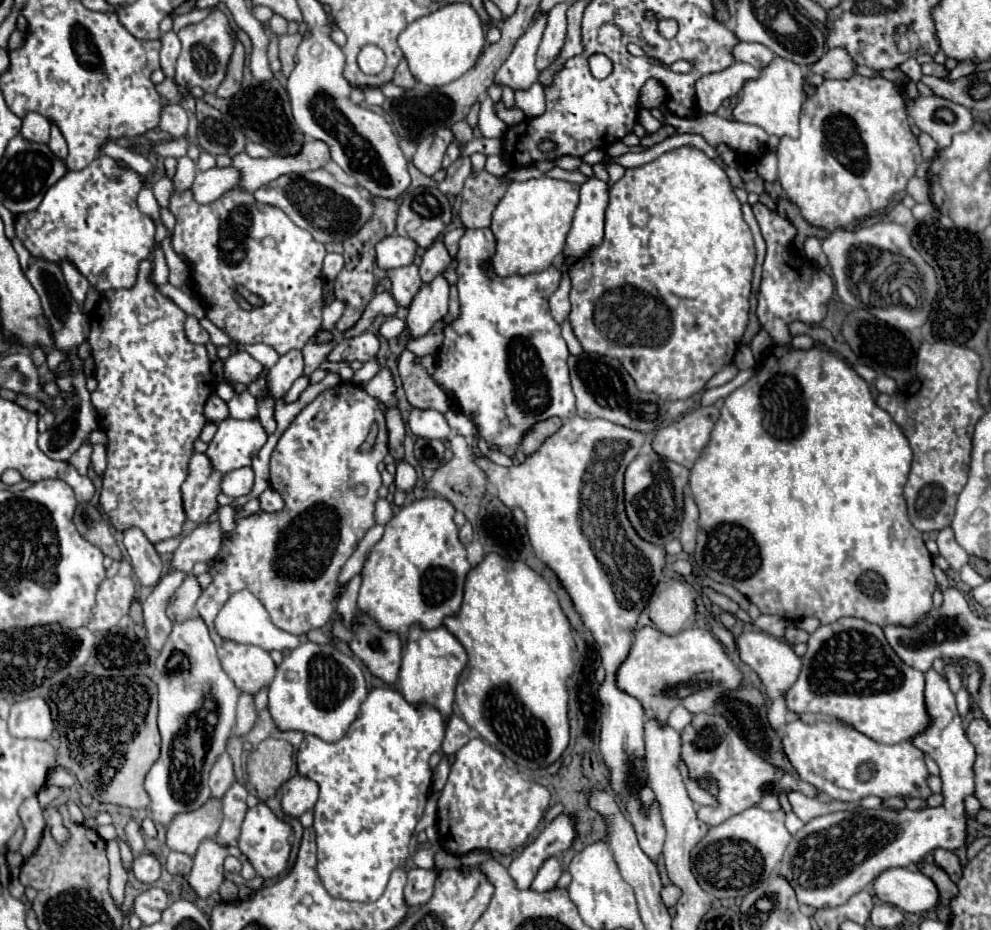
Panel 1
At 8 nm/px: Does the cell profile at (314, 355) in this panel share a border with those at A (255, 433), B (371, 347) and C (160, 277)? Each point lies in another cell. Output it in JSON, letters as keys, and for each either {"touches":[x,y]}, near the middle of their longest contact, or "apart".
{"A":"apart","B":{"touches":[330,351]},"C":"apart"}

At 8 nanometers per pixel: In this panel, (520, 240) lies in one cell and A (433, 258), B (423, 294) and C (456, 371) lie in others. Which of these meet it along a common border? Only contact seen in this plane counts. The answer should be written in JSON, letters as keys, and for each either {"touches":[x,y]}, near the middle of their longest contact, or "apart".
{"A":"apart","B":"apart","C":{"touches":[518,275]}}

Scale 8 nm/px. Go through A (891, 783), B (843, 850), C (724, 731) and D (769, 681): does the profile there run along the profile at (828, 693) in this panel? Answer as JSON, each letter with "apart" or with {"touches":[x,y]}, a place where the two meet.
{"A":{"touches":[862,731]},"B":{"touches":[927,709]},"C":"apart","D":{"touches":[793,684]}}

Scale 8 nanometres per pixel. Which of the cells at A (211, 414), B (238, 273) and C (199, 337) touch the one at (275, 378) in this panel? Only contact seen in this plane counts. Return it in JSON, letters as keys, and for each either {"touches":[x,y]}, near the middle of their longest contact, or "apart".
{"A":"apart","B":{"touches":[291,349]},"C":"apart"}

